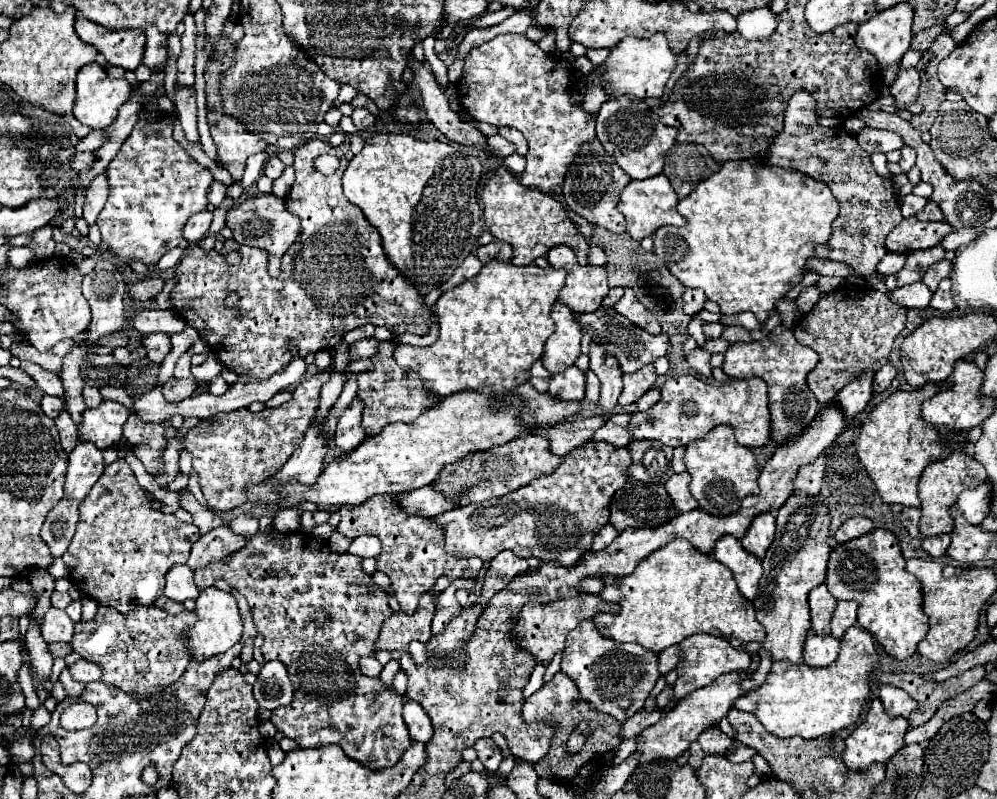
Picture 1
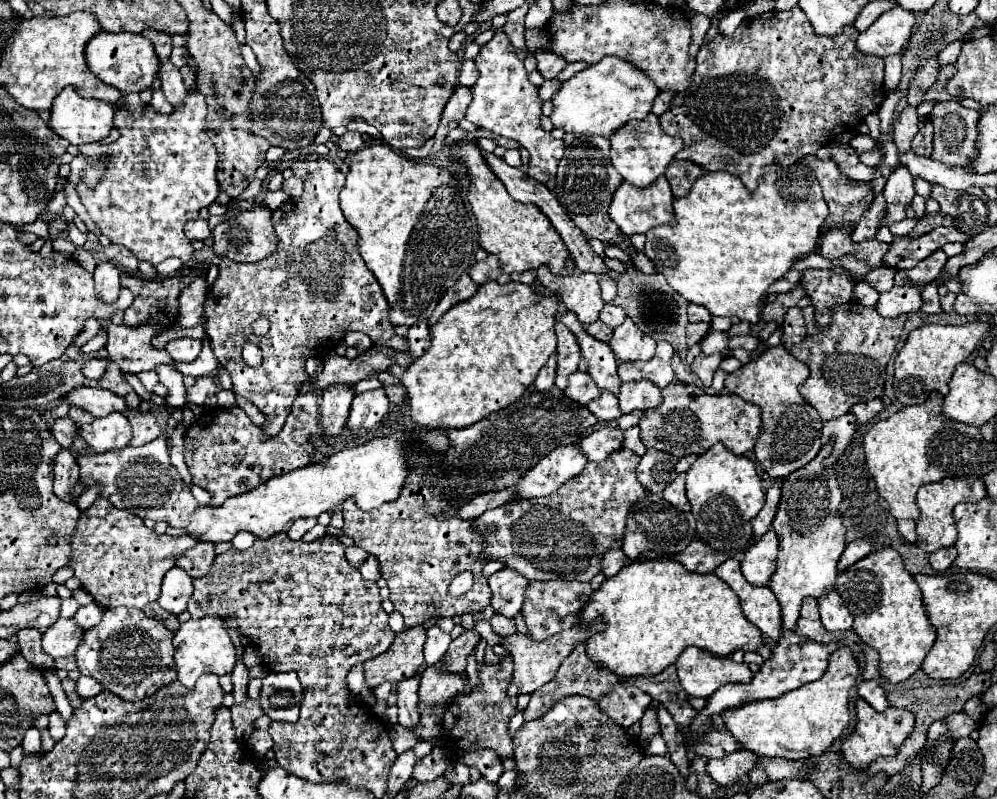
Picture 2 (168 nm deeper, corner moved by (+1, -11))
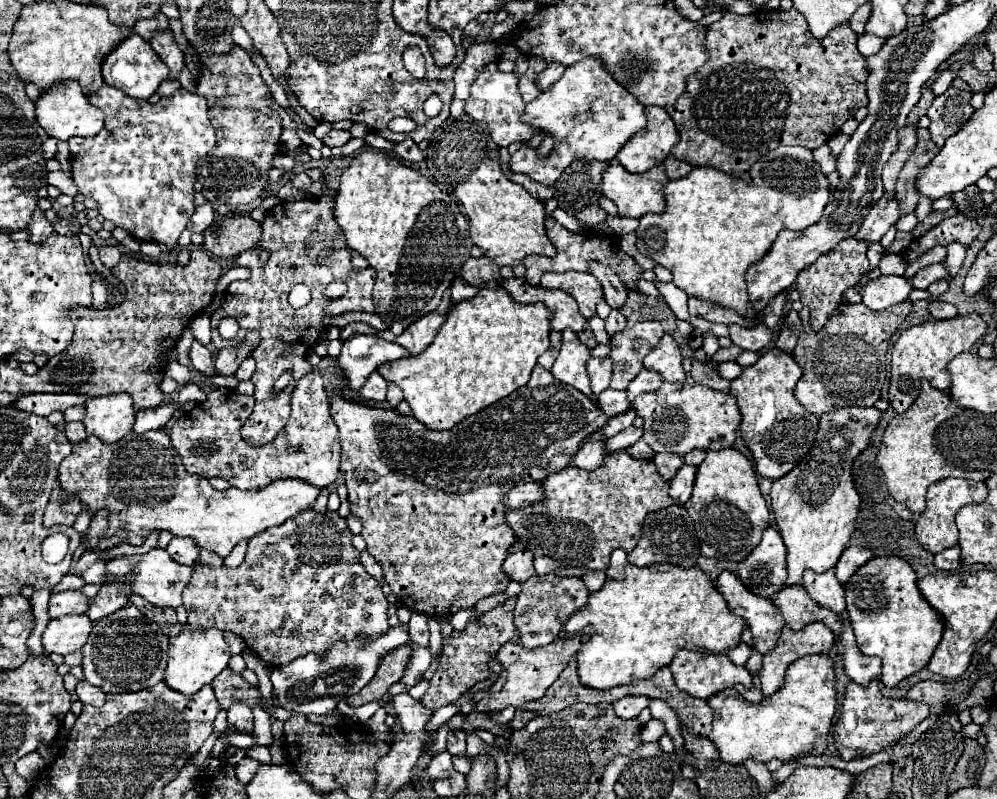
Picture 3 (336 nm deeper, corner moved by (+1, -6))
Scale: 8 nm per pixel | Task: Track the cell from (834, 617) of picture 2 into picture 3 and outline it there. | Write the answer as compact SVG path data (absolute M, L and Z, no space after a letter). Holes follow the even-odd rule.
M829 569L821 575L813 571L805 571L803 587L807 589L809 597L821 607L827 607L837 615L845 613L845 593L843 593L843 585L835 577L835 569Z

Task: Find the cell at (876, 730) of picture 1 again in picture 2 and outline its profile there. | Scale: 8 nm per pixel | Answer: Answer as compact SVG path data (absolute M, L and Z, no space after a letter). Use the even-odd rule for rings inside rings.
M863 698L855 700L855 730L853 734L841 744L843 758L857 770L865 770L873 760L877 758L889 758L897 754L897 748L903 744L903 740L913 732L915 716L909 710L899 708L887 708L887 712L877 712L871 708Z

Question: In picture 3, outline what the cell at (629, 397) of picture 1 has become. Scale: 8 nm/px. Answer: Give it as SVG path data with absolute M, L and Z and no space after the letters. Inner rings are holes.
M643 369L627 387L627 397L629 401L633 403L633 399L641 393L653 393L657 391L661 385L661 377L655 373L655 371L649 371L649 369Z

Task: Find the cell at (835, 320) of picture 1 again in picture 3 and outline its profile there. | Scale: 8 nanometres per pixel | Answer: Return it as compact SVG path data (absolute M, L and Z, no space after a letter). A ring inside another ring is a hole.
M909 299L885 311L873 311L863 303L841 303L829 317L827 325L821 331L813 331L809 325L809 309L803 307L799 311L803 331L793 351L795 361L803 369L795 387L797 401L817 417L849 405L873 405L881 397L881 389L887 381L887 351L891 337L909 311Z

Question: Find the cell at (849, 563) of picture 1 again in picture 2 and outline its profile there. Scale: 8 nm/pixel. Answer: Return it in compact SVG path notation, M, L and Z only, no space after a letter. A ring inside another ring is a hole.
M893 548L877 550L861 562L855 562L849 570L837 574L835 588L849 612L855 616L855 634L879 652L881 676L891 684L905 682L913 676L935 644L937 630L927 618L921 590L905 570L901 556Z

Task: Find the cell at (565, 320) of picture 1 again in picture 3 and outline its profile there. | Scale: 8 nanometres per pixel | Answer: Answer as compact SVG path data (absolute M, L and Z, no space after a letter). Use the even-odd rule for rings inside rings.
M565 329L561 351L551 367L551 373L557 381L579 389L587 397L593 397L593 391L589 387L589 377L585 371L585 363L589 357L591 357L589 349L579 341L579 337L571 329Z

